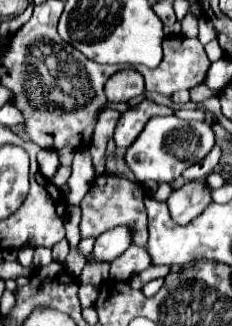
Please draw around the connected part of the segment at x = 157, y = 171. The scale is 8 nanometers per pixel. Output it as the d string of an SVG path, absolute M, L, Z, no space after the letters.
M175 115L169 117L153 117L149 125L141 131L141 137L127 149L125 161L133 175L145 183L145 181L157 181L157 183L173 183L181 177L185 169L199 163L215 145L215 135L211 125L205 121L185 121Z

